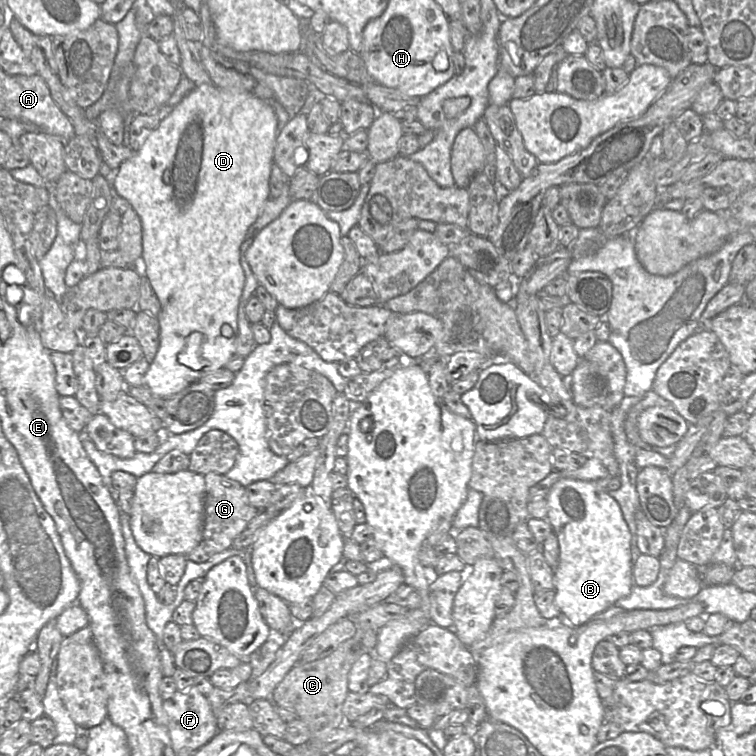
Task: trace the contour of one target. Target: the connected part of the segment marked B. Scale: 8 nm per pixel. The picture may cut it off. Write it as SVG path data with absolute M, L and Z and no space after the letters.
M562 478L553 485L546 499L547 519L559 544L559 564L554 569L555 605L574 626L582 626L595 614L604 612L631 593L634 586L632 534L619 503L608 492L599 489L596 482Z

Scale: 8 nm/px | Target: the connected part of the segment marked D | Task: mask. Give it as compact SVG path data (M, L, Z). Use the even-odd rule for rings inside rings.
M214 84L194 86L172 111L160 121L149 134L143 146L113 173L112 187L124 198L128 205L138 214L142 228L142 255L144 273L161 303L161 311L157 317L160 324L160 345L154 360L144 377L144 386L155 396L168 398L199 381L206 374L225 368L227 362L236 354L239 334L237 313L238 305L245 285L245 274L240 263L240 247L246 233L261 214L270 195L269 178L274 163L274 148L278 135L277 116L273 107L252 92L244 90L222 89ZM228 324L233 329L231 337L223 336L221 328Z

